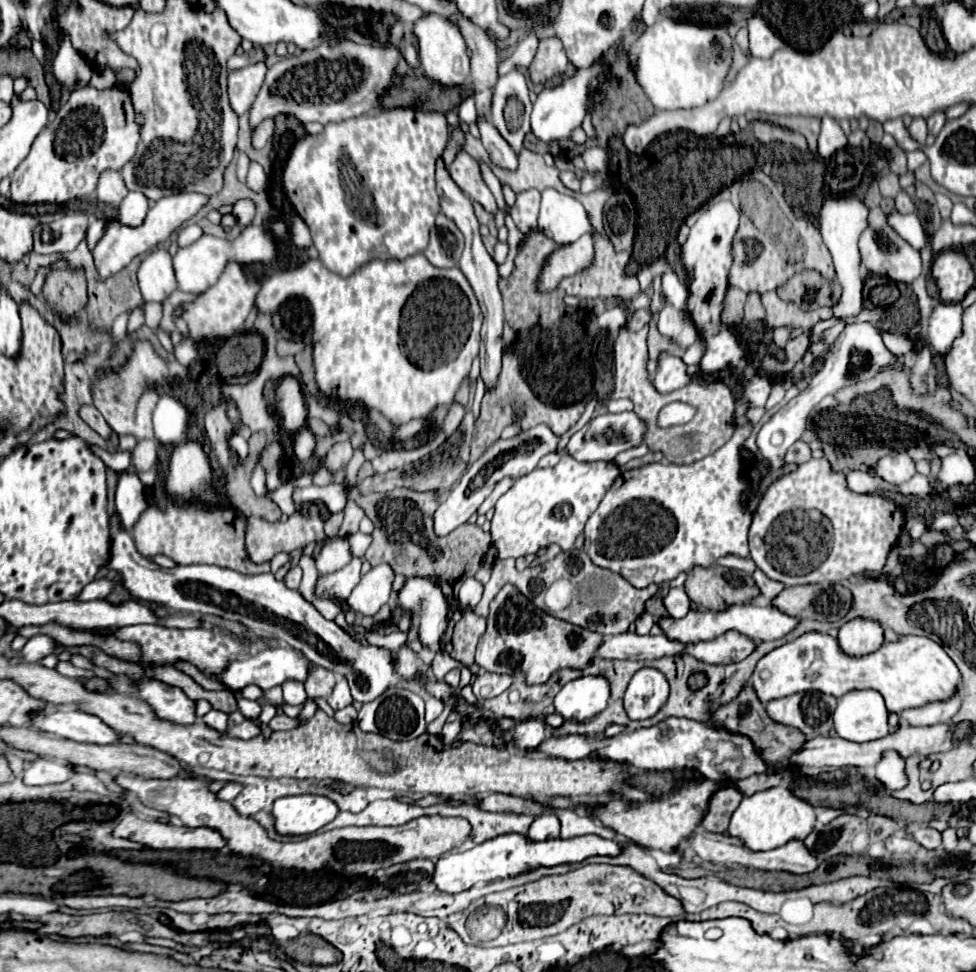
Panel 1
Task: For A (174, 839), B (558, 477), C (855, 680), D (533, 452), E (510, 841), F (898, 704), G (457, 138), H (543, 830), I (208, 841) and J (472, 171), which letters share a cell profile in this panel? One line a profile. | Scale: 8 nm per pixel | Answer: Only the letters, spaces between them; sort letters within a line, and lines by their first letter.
A I
B
C F
D
E
G
H
J

